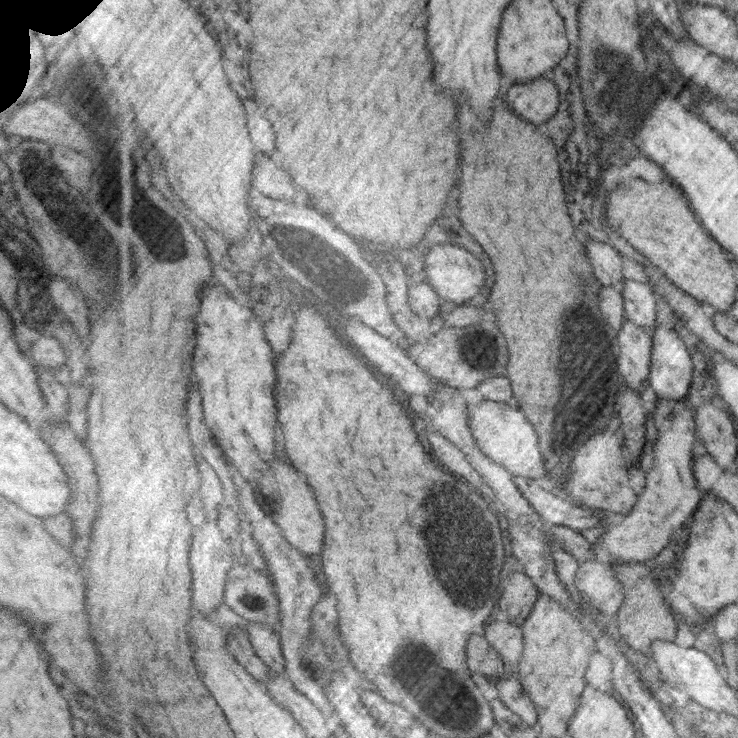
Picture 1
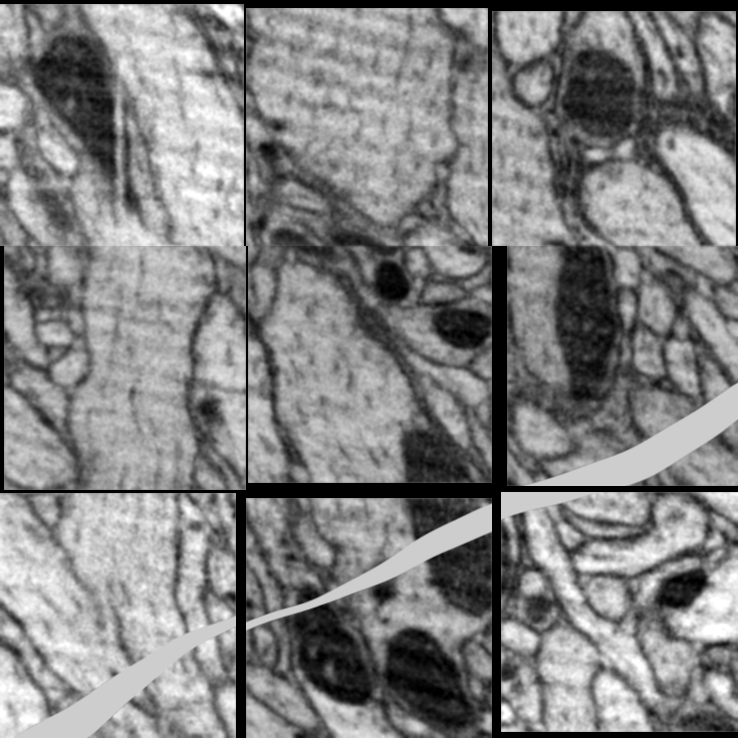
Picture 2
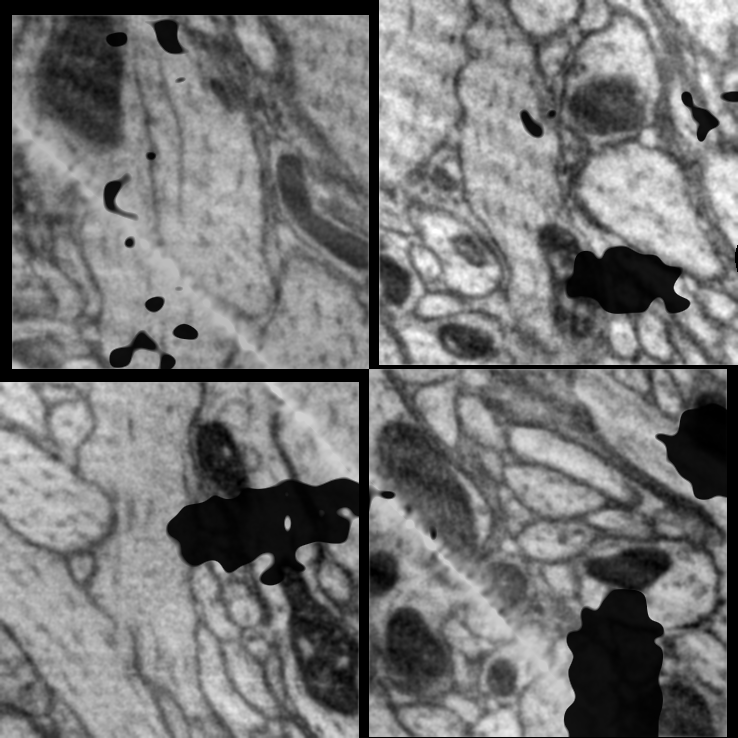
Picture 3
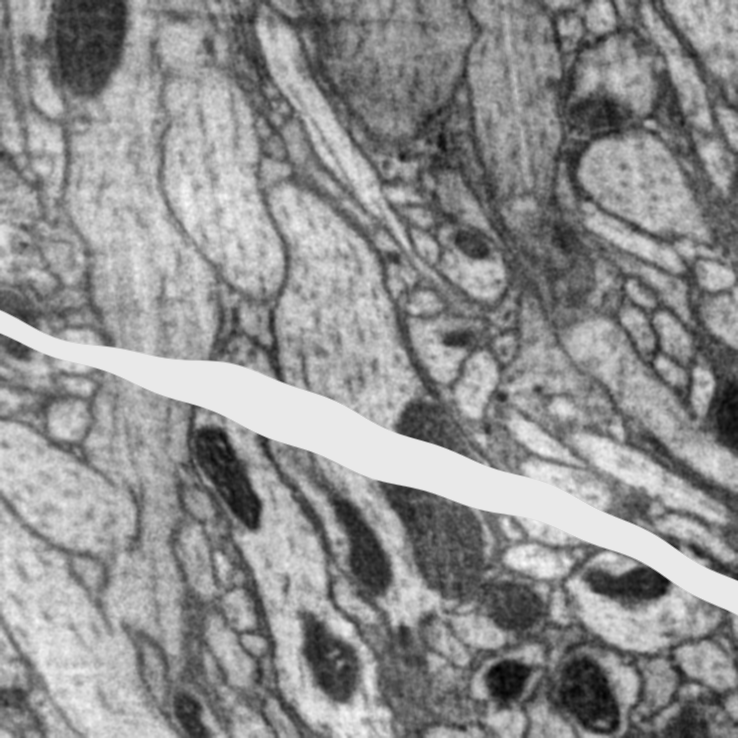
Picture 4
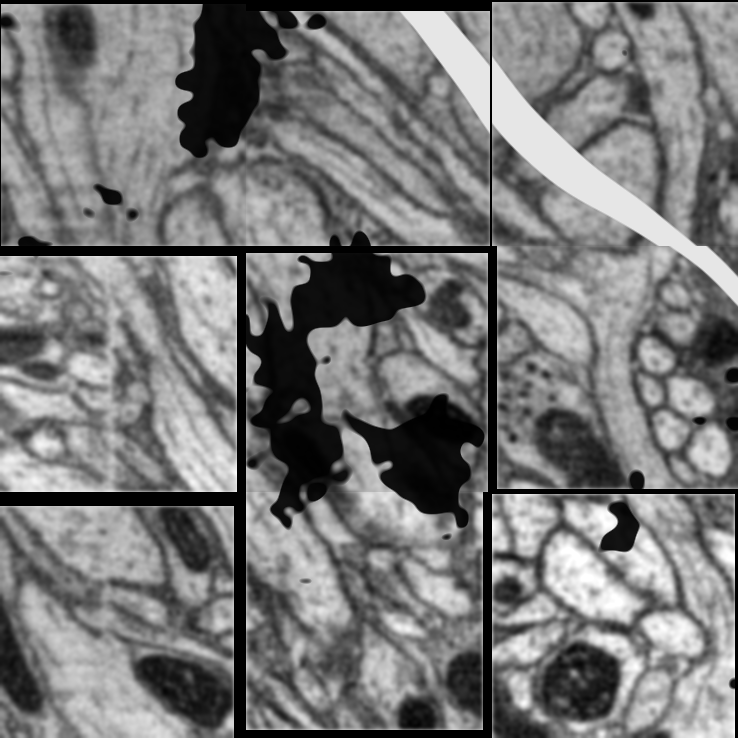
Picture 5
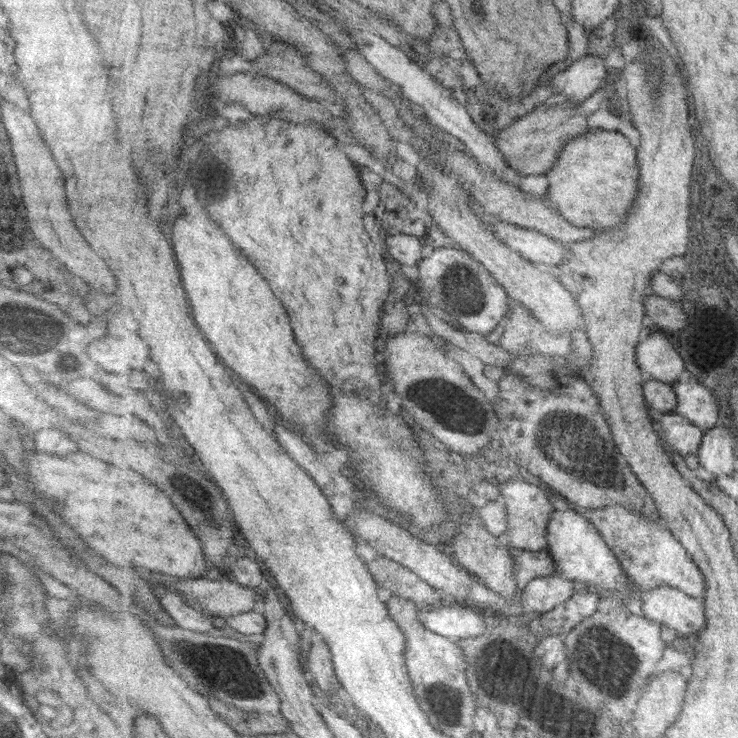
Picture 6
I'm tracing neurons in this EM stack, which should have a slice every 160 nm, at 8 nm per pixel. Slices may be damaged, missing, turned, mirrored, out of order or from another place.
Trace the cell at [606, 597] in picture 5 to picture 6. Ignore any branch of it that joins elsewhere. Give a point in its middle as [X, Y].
[581, 555]

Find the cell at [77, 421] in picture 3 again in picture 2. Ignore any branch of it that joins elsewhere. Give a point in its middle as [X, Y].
[66, 371]

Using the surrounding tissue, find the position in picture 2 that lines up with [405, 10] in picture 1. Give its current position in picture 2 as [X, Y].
[399, 13]

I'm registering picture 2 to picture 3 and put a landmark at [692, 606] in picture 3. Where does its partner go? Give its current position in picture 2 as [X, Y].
[728, 625]

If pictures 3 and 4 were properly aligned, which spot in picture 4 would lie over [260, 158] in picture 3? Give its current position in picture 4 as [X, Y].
[265, 126]

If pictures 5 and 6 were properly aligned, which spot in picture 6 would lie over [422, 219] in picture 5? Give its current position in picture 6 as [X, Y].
[440, 193]

